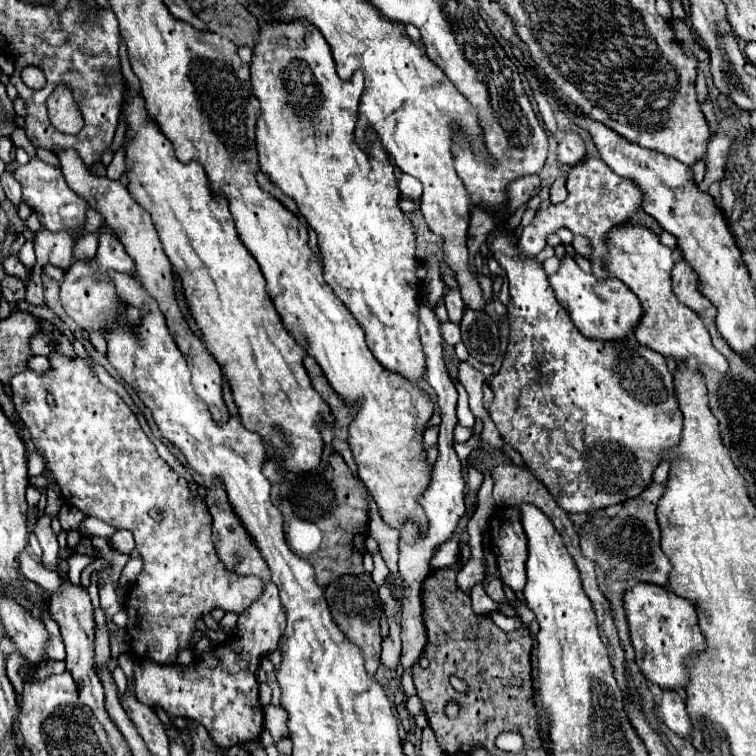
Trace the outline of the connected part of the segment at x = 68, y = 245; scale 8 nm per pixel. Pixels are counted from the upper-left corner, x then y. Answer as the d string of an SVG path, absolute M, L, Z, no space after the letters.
M41 228L35 234L35 254L37 254L35 274L41 274L45 264L53 264L59 268L71 266L69 250L73 250L73 246L75 246L75 230L51 232Z

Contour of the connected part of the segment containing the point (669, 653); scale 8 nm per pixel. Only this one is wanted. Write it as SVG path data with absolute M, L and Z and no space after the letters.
M639 582L627 590L623 600L631 644L635 648L635 662L643 676L661 688L685 688L689 682L685 658L705 650L705 638L697 626L695 606L665 590L663 586L645 582Z

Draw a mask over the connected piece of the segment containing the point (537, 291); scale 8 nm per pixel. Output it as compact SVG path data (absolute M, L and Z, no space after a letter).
M499 224L499 228L487 234L485 244L507 272L511 294L507 304L511 324L509 346L501 370L491 378L495 398L489 406L489 416L503 440L521 452L531 474L547 486L555 502L569 514L597 512L639 496L645 486L651 484L661 454L679 444L683 430L683 414L675 398L673 374L667 370L665 358L647 350L647 346L639 344L635 338L627 338L627 342L583 338L567 310L557 302L541 262L519 254L513 232Z

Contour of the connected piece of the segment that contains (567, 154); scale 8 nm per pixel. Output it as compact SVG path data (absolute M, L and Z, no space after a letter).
M565 132L559 142L559 150L557 150L559 160L563 164L577 164L585 158L585 154L587 154L587 148L585 148L583 138L575 132Z

